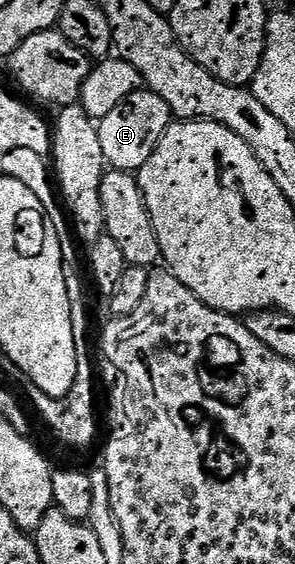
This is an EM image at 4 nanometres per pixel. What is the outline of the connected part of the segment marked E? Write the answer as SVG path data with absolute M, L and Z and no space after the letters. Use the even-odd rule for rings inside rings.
M147 90L130 94L130 98L118 102L118 106L98 122L98 138L102 141L105 165L118 172L139 173L140 168L150 162L150 154L154 154L158 142L162 142L173 122L170 106L166 106L158 94Z

